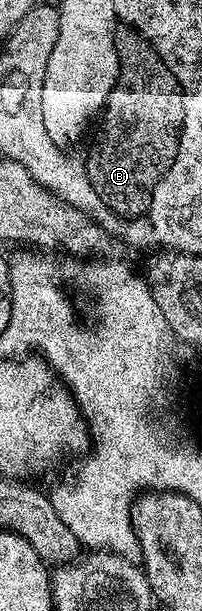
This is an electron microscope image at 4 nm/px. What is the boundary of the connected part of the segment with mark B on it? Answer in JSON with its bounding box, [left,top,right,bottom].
[84,26,184,219]

